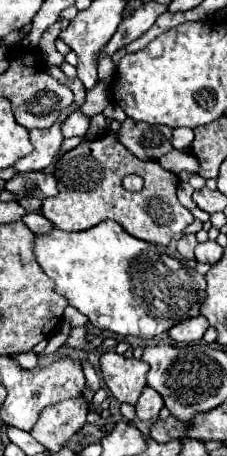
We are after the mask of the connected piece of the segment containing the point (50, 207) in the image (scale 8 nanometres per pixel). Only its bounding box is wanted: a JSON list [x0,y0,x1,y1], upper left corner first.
[42,130,194,246]

